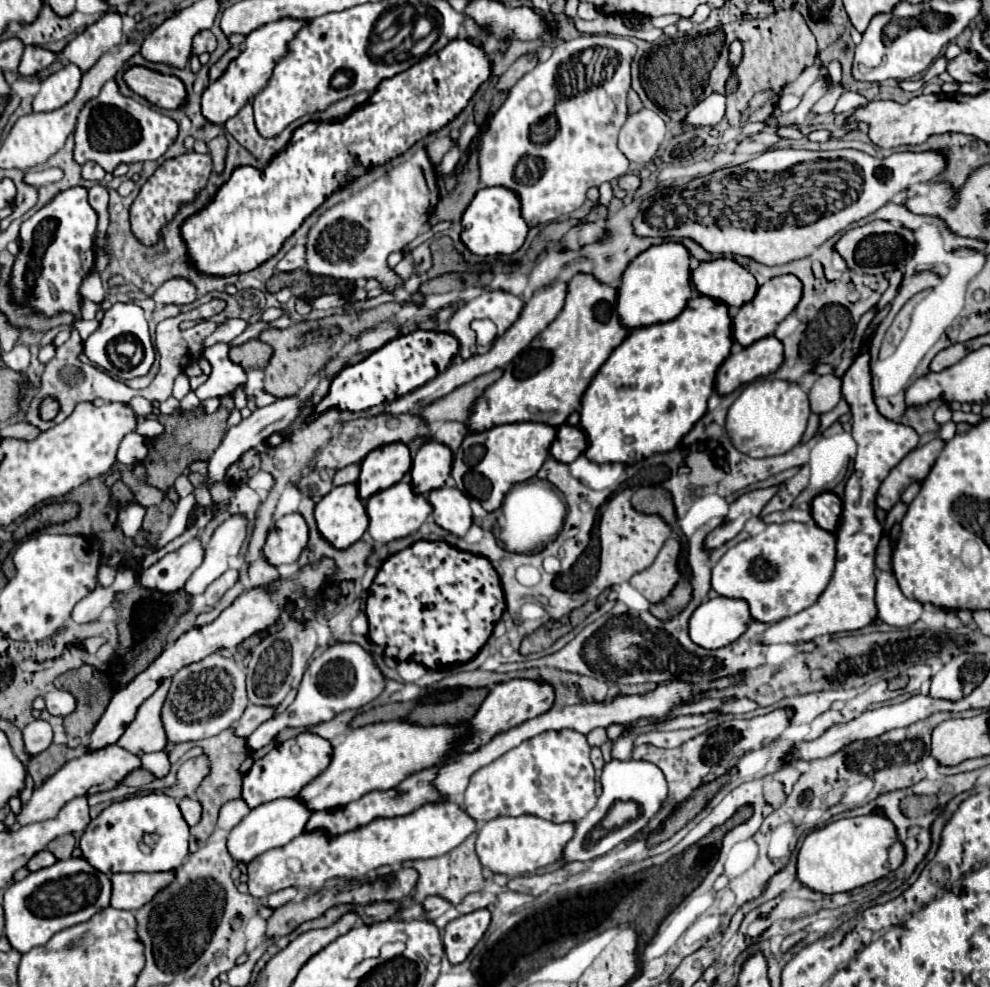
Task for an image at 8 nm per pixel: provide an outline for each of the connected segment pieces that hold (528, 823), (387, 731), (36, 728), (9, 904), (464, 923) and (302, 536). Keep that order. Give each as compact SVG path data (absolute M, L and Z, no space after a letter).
M534 815L520 817L498 817L484 823L478 829L476 839L476 855L480 863L492 873L502 873L508 877L518 877L524 873L532 873L540 867L546 867L562 855L562 847L572 839L574 825L572 823L550 823L538 819Z
M384 721L350 729L346 739L334 747L332 761L326 771L310 781L296 799L302 801L310 811L322 811L360 799L366 791L394 787L394 783L410 775L410 771L438 763L438 759L442 759L442 751L446 751L446 743L450 743L450 735L454 735L454 727L462 725L420 727L406 721Z
M36 719L22 729L22 739L28 757L36 757L52 745L52 727L46 721Z
M82 857L56 861L54 865L30 873L26 879L12 883L4 893L4 935L12 949L28 953L44 945L50 937L66 927L88 921L94 913L106 909L110 903L110 879L90 867Z
M478 909L460 915L458 919L446 925L442 943L444 943L446 957L452 965L458 965L468 957L468 953L476 947L476 943L482 939L484 931L488 929L488 923L490 923L490 911Z
M292 513L276 521L274 529L268 533L264 543L264 557L270 565L278 567L284 563L294 563L308 541L308 525L302 515Z

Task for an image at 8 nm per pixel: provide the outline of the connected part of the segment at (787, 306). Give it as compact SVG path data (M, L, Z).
M780 275L780 277L774 277L774 279L766 281L762 287L758 287L754 299L744 303L738 309L738 313L732 317L734 341L740 343L742 347L748 347L748 345L752 345L754 341L758 341L762 337L772 335L774 329L778 327L778 323L794 311L800 297L802 297L802 283L794 275Z

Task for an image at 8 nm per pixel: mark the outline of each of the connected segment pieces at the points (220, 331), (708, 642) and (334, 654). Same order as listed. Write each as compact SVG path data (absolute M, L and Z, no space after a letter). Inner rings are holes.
M228 319L226 323L218 325L218 329L216 329L210 337L204 339L204 343L202 343L202 351L208 349L208 347L212 347L212 345L216 345L216 343L220 343L220 341L230 343L230 341L232 341L234 337L238 337L246 327L248 327L248 323L246 323L244 319Z
M714 597L704 601L688 621L690 639L702 649L720 649L736 641L750 621L742 599Z
M336 643L334 647L328 647L322 655L318 655L310 661L306 673L304 673L304 679L298 687L298 695L296 695L294 703L282 715L262 723L246 739L248 747L252 751L258 751L258 749L266 747L278 731L282 731L286 727L302 729L306 725L316 725L316 723L322 723L322 721L330 721L334 715L338 715L346 709L358 709L358 707L370 703L372 699L376 699L382 693L384 683L386 683L386 679L382 677L380 669L374 665L370 653L366 653L356 643ZM322 667L324 667L324 679L320 679Z

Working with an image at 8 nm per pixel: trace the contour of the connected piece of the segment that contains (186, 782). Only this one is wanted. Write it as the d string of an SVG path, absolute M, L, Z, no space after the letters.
M198 757L198 759L190 759L186 761L178 773L176 773L176 783L168 789L164 789L164 793L168 797L174 797L176 801L178 799L184 799L184 797L194 797L194 791L196 787L202 783L202 779L208 775L208 763L206 763L206 757Z

